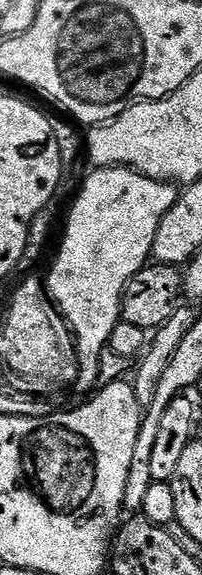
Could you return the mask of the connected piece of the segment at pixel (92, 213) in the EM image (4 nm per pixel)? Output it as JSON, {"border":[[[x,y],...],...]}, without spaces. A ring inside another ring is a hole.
{"border":[[[99,167],[91,172],[66,219],[66,236],[62,239],[62,248],[59,249],[58,256],[52,259],[54,295],[58,295],[62,307],[66,307],[70,319],[76,321],[78,335],[84,340],[82,384],[76,388],[77,394],[82,397],[89,396],[98,383],[98,361],[94,356],[109,344],[112,329],[120,322],[126,285],[151,262],[156,229],[160,229],[160,221],[168,213],[168,209],[172,209],[180,194],[175,184],[149,179],[147,175],[131,171],[128,167]]]}

